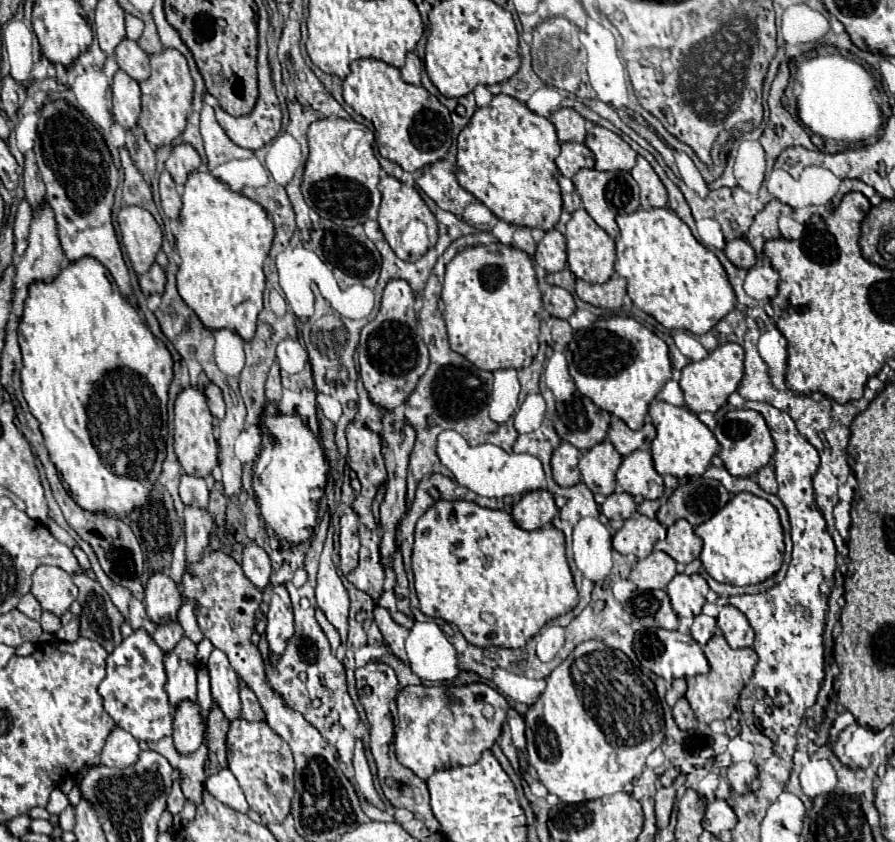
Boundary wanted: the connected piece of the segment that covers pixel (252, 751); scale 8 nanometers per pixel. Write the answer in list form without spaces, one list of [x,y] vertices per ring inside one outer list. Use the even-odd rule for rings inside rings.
[[[232,721],[230,723],[230,733],[227,733],[226,739],[228,768],[236,781],[240,783],[240,789],[246,795],[246,801],[250,805],[250,809],[254,809],[260,817],[262,823],[282,823],[288,815],[290,815],[290,805],[294,799],[294,759],[292,759],[292,751],[286,745],[286,741],[282,737],[278,737],[278,733],[274,733],[270,729],[270,725],[266,725],[266,721]]]

